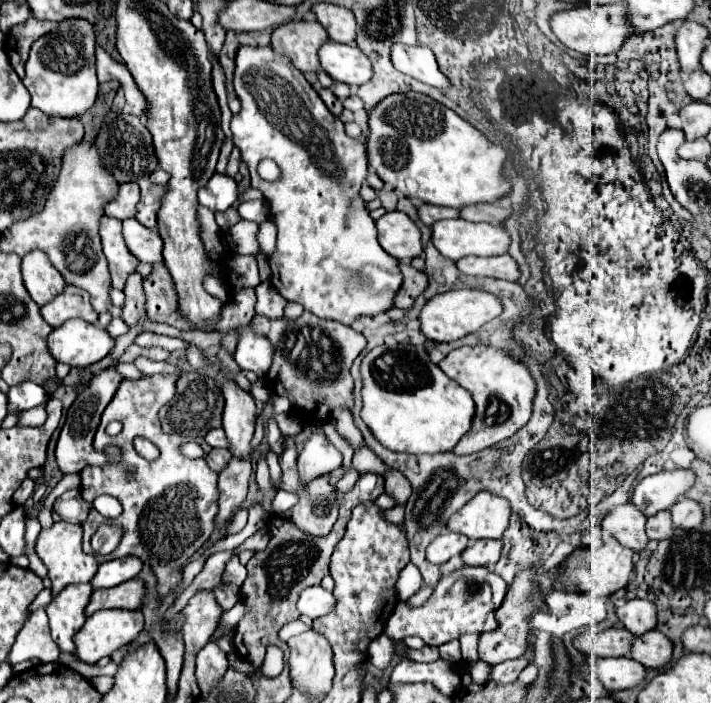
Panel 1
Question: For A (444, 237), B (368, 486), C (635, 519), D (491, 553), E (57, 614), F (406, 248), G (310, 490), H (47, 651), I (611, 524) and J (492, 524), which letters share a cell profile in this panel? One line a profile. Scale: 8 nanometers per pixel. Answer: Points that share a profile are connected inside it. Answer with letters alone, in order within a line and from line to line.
A
B
C I
D
E
F
G
H
J

